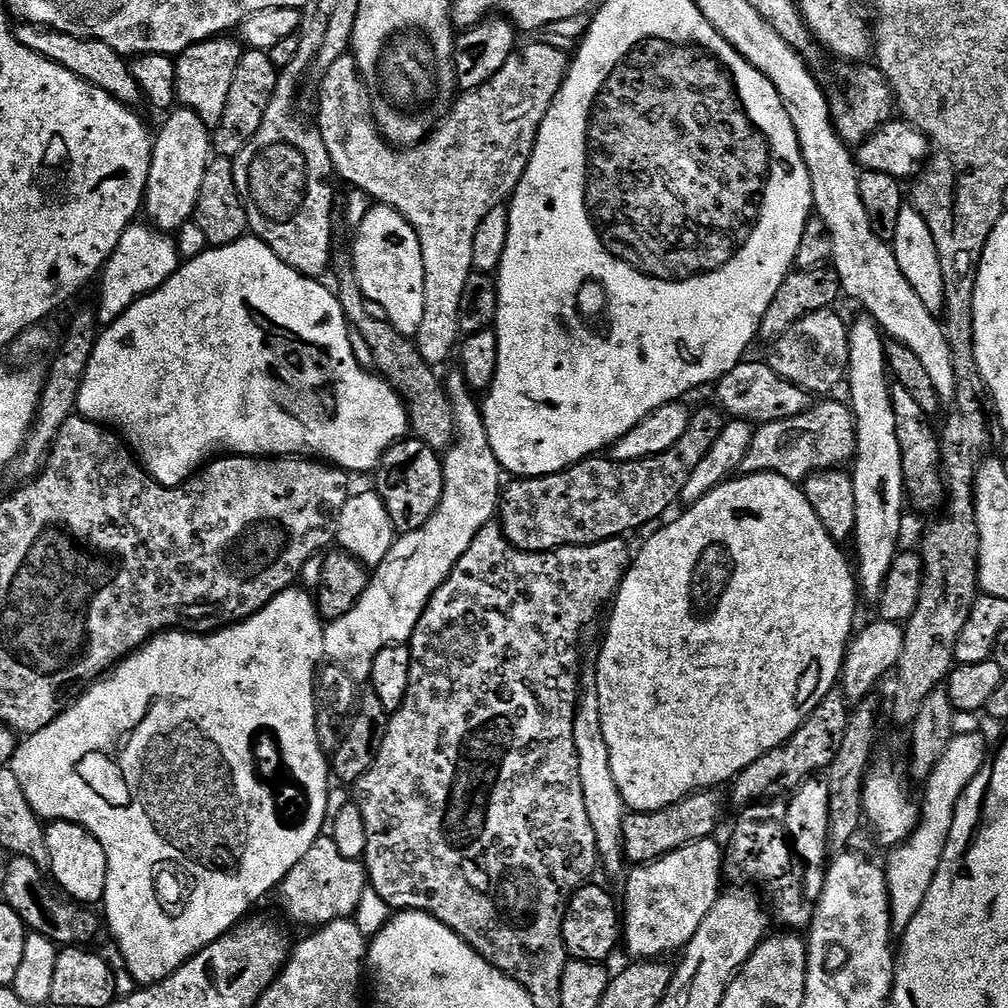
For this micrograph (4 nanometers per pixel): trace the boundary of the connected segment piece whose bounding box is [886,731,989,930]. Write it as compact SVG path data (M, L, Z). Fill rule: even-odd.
M962 732L953 735L946 754L940 756L935 772L926 781L928 793L924 800L922 796L920 823L916 825L915 832L893 851L896 853L893 854L892 861L886 864L888 892L892 895L893 929L908 928L918 914L944 858L944 847L952 833L960 799L964 797L972 779L986 767L989 759L987 742L976 732Z

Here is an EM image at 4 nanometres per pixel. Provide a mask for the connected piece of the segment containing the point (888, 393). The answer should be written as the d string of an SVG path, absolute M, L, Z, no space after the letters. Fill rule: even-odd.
M863 318L855 325L854 323L848 330L848 374L846 377L846 389L852 395L850 399L850 407L852 415L856 418L856 455L854 457L854 465L856 469L851 469L850 475L854 482L854 502L856 503L856 534L854 537L854 545L860 554L860 568L858 564L858 584L866 595L872 599L872 602L879 601L881 593L884 591L884 583L892 569L892 563L895 562L898 553L901 551L900 545L900 531L904 528L904 500L906 504L906 485L904 482L904 470L902 468L902 446L898 446L898 430L896 429L896 419L894 418L894 406L892 405L892 389L893 385L890 383L890 371L888 367L887 354L885 352L886 336L879 324L871 318Z

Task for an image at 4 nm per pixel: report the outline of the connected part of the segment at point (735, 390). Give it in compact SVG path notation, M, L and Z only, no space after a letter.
M740 363L737 368L726 373L715 385L714 391L716 391L717 400L715 403L729 417L737 420L746 420L753 425L759 426L785 420L786 418L798 418L798 414L806 414L812 409L814 400L809 392L794 386L794 382L779 376L773 370L771 363L748 363Z

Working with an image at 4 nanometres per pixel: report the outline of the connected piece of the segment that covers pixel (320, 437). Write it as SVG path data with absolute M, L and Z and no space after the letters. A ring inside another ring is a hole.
M252 234L245 236L242 240L237 240L234 244L221 244L209 247L208 251L202 253L198 258L181 263L175 274L163 286L156 289L149 296L141 296L140 299L135 300L114 323L107 325L103 329L104 332L101 331L99 333L96 349L90 358L90 366L86 366L86 374L84 375L84 381L80 387L78 402L76 403L76 412L83 416L85 420L92 420L95 424L105 425L119 433L126 441L128 447L138 457L144 471L167 488L181 487L185 482L191 480L193 476L197 475L205 465L217 458L223 457L225 454L254 456L257 458L315 458L321 462L327 462L335 467L343 468L349 474L355 474L355 472L375 473L388 451L409 435L410 417L408 410L404 401L400 399L400 393L383 376L359 364L358 358L355 357L351 346L352 332L350 331L348 318L344 315L342 306L339 304L337 293L331 287L328 289L326 285L320 283L324 282L310 276L304 276L296 268L292 268L286 262L282 262L282 258L278 258L278 254L274 250L270 250L268 244L265 244L263 240Z

